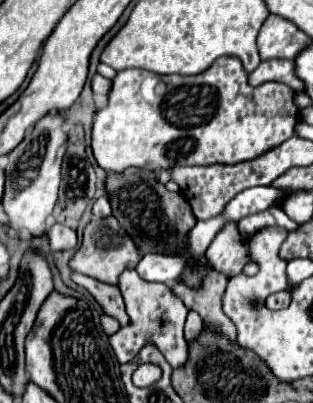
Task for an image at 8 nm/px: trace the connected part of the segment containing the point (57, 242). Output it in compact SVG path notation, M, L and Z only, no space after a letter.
M54 224L48 230L48 242L52 252L60 252L60 250L70 250L76 246L76 232L68 226L62 224Z

